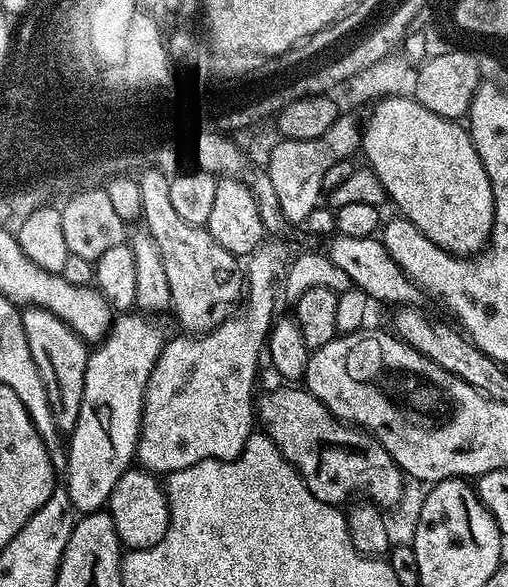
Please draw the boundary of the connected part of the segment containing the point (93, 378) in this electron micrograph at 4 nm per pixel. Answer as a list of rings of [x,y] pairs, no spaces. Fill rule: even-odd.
[[[133,315],[118,316],[109,337],[96,352],[88,354],[82,405],[77,426],[68,438],[69,458],[63,481],[74,510],[81,515],[104,510],[115,483],[134,464],[147,379],[163,348],[163,337],[145,322],[148,320],[144,316],[129,316]]]

